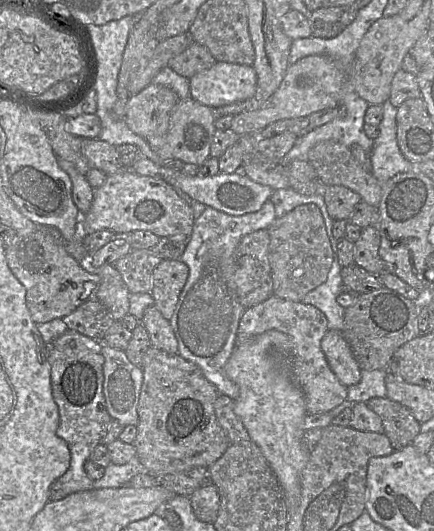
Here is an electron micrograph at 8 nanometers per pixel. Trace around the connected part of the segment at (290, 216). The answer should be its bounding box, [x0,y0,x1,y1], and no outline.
[267,204,333,302]

